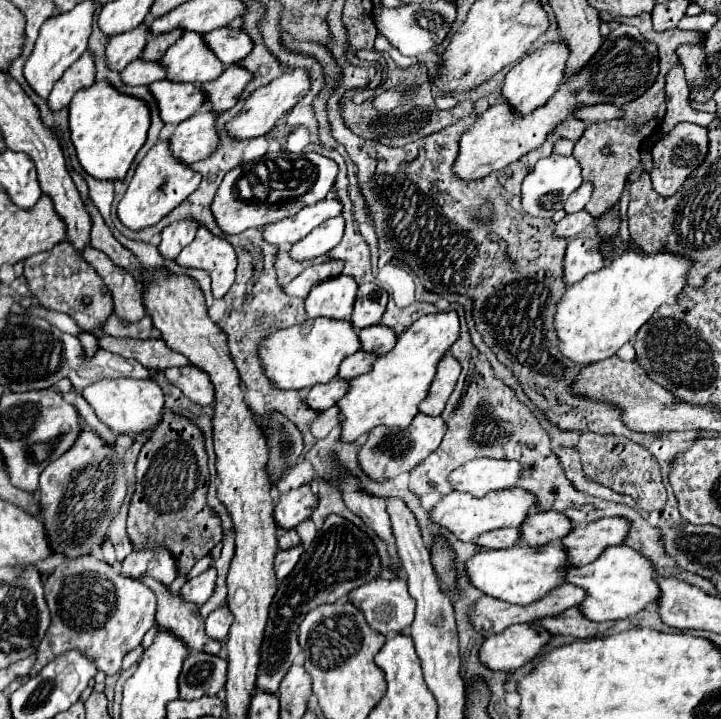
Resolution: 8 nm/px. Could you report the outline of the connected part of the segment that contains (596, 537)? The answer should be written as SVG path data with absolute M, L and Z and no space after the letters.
M605 517L585 527L575 527L563 537L567 567L591 563L591 559L597 559L607 547L621 545L625 533L627 521L623 517Z

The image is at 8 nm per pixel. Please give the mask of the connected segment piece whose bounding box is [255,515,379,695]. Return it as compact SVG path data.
M329 515L311 547L301 555L295 569L279 583L279 589L273 597L269 621L261 643L261 661L255 683L257 689L279 695L279 683L283 675L289 671L295 657L301 653L297 641L297 629L301 619L319 605L347 601L347 591L351 591L351 587L359 587L375 579L377 571L379 557L371 539L347 519L339 515Z

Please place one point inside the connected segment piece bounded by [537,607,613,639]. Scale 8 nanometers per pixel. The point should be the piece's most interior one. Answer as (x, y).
(571, 622)

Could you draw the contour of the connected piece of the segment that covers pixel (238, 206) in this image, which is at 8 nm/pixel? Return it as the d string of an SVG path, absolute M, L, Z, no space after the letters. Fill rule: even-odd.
M301 153L297 155L297 159L291 159L291 169L289 173L285 175L285 179L277 181L277 193L271 193L265 201L243 201L239 197L239 191L237 191L237 181L239 177L243 175L243 167L235 167L231 169L221 185L219 185L219 191L211 203L211 213L219 225L219 229L223 233L229 233L229 235L235 235L235 233L241 233L245 229L251 229L251 227L265 227L265 225L271 225L271 223L277 223L281 219L287 219L287 217L293 217L297 211L301 211L305 205L313 205L321 199L325 199L325 195L331 191L333 183L335 183L335 175L337 175L337 163L333 159L327 159L323 155L317 155L317 153Z

